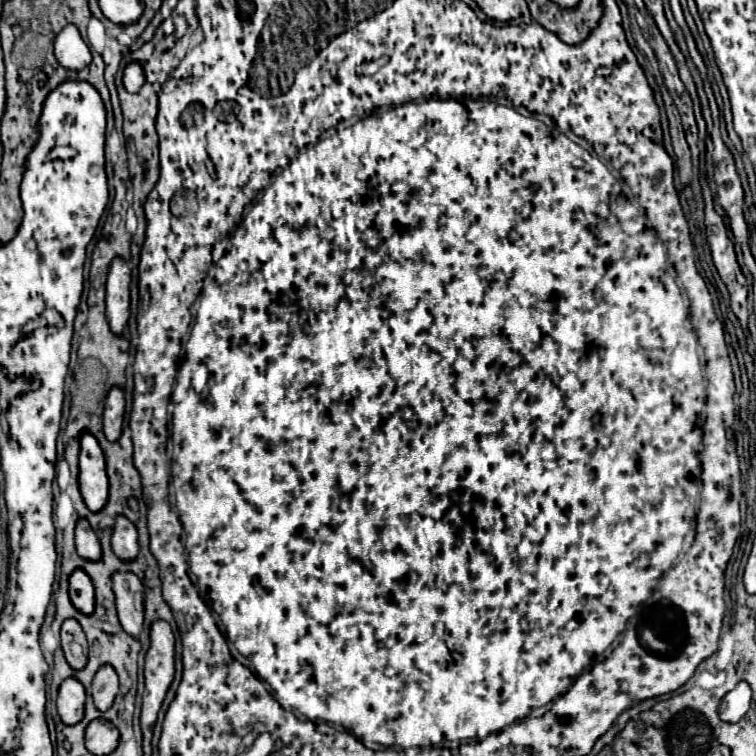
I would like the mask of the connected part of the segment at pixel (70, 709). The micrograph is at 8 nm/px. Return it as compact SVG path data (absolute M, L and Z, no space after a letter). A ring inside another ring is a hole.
M65 679L59 697L57 711L65 725L77 725L85 715L85 689L77 679Z

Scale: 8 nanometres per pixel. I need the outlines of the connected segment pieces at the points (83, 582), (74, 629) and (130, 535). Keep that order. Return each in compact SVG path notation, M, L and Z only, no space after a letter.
M77 569L71 575L69 595L71 595L71 603L75 605L77 611L81 611L83 615L93 613L93 609L95 609L95 591L93 591L93 583L91 583L91 579L85 571Z
M67 619L61 625L61 643L63 643L65 659L71 665L71 669L81 669L87 665L89 645L85 633L81 631L81 625L75 619Z
M125 517L115 519L111 545L113 545L115 555L121 561L135 561L137 559L137 555L139 555L139 539L137 539L137 529L129 519L125 519Z

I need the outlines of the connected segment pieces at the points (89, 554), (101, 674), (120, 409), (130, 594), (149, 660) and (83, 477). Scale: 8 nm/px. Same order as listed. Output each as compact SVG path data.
M81 519L75 529L77 553L87 561L101 561L101 543L87 519Z
M105 665L97 671L95 679L93 679L93 701L95 707L103 713L113 705L113 699L119 691L119 679L117 673L113 671L113 667Z
M113 387L105 401L105 415L103 415L103 433L109 441L117 441L123 429L123 415L125 415L125 397L119 387Z
M115 573L113 593L123 629L139 639L143 629L143 583L133 573Z
M167 621L151 625L151 647L145 655L145 695L141 709L141 729L145 745L151 743L163 699L175 679L175 635Z
M83 433L81 437L81 453L79 453L79 487L83 501L87 507L97 513L105 507L109 497L109 479L105 471L105 457L103 451L93 439L93 435Z

